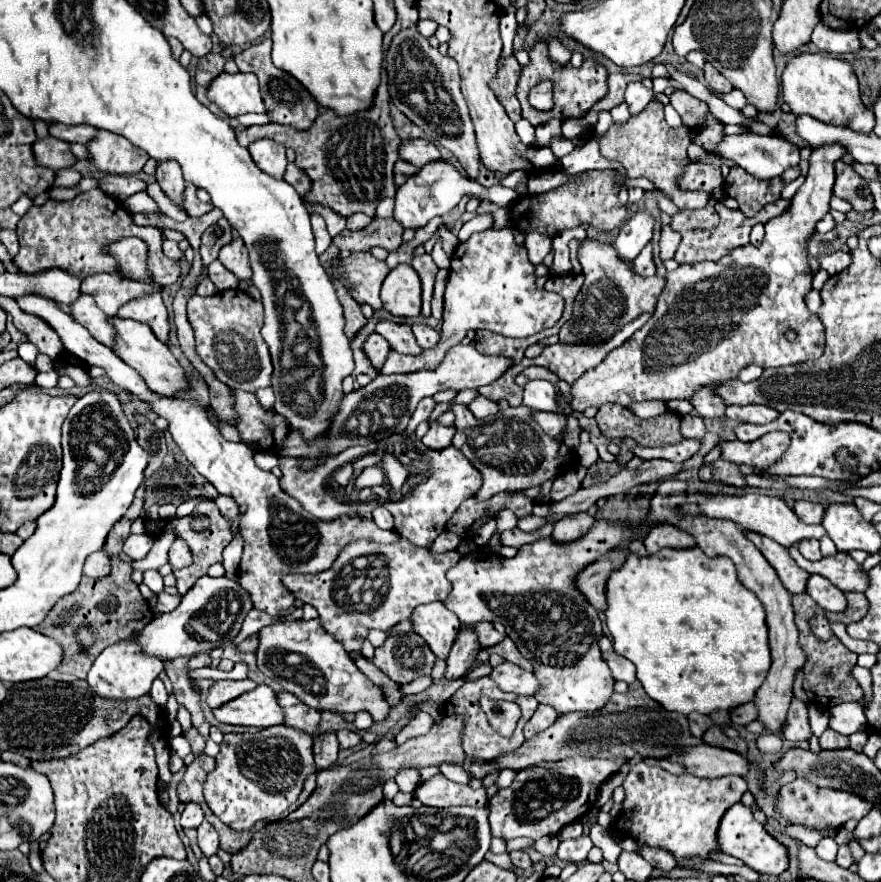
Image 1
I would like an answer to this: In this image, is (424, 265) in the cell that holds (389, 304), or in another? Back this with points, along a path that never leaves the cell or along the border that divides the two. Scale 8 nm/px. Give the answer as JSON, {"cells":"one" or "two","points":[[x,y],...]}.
{"cells":"two","points":[[410,262],[412,268],[416,270],[417,275],[420,277],[421,280],[421,313]]}

